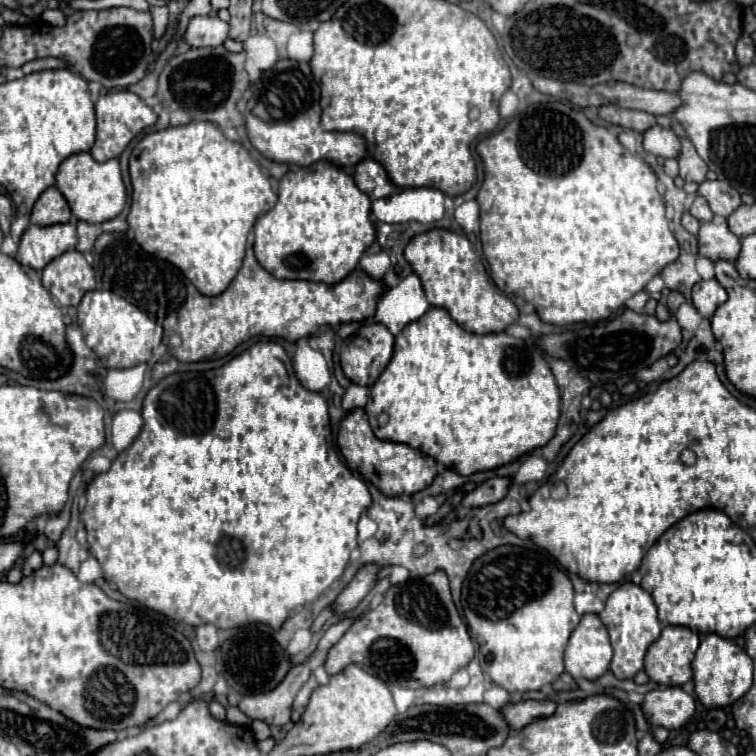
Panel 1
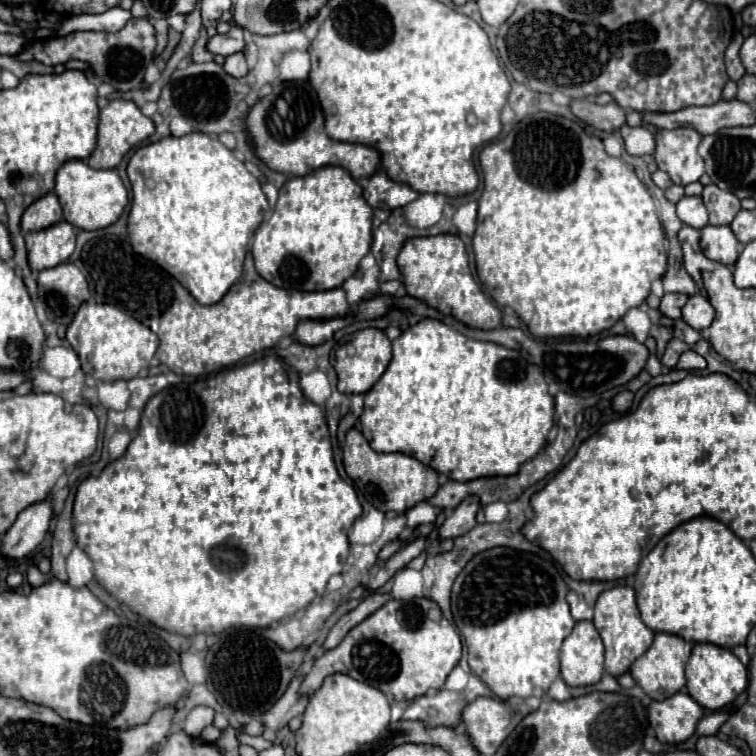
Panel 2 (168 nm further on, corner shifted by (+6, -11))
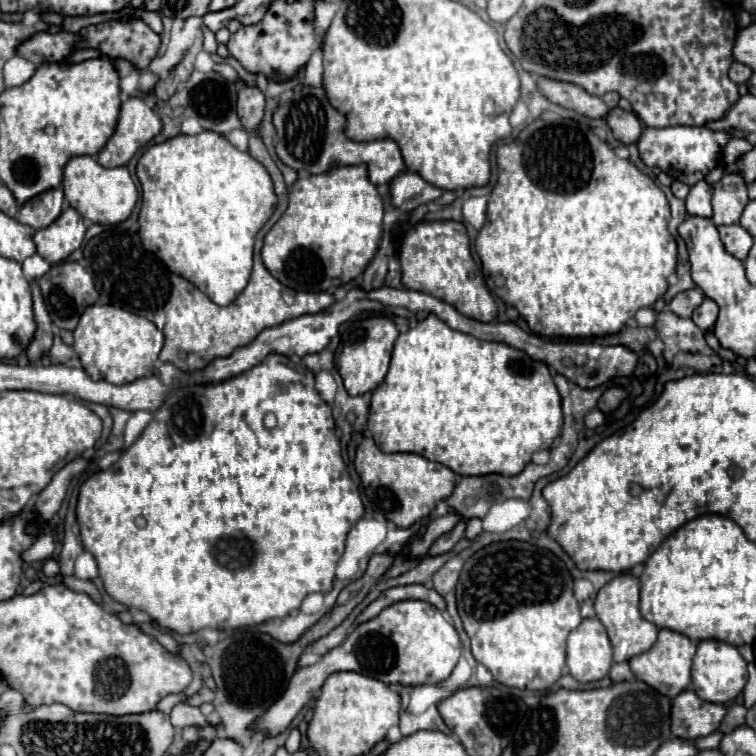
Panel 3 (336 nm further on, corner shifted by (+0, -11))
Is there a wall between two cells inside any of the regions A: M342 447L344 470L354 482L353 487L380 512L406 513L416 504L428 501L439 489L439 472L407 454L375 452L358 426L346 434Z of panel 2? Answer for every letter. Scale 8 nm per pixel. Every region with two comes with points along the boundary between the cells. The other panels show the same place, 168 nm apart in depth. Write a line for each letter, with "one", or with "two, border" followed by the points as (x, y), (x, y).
A: one

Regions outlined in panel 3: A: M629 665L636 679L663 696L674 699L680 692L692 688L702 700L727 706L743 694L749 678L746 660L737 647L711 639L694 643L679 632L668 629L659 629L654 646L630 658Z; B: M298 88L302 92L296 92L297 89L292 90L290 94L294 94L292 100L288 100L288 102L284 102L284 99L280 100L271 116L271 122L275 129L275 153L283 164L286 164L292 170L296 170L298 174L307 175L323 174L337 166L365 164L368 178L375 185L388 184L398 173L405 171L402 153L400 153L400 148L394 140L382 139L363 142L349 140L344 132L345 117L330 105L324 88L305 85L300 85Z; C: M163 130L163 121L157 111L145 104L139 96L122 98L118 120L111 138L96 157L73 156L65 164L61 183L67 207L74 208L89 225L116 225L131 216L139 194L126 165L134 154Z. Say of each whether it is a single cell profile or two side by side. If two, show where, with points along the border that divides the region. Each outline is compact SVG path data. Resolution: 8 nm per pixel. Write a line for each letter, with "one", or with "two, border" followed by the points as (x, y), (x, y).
A: two, border (697, 643), (690, 667), (691, 687)
B: one
C: two, border (95, 157), (99, 163), (106, 167), (125, 166)

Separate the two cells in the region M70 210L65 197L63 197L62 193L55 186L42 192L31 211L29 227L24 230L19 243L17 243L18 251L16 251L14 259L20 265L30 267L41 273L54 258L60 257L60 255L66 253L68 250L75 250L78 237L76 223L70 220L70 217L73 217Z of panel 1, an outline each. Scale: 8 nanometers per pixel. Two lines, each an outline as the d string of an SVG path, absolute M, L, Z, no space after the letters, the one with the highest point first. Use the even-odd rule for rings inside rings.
M52 186L42 192L39 199L36 200L31 211L30 223L46 227L72 222L70 217L73 217L73 215L70 213L70 210L65 197L55 186Z
M74 222L46 227L30 223L17 243L18 251L14 259L20 265L41 273L54 258L60 257L68 250L75 250L77 241L76 223Z

